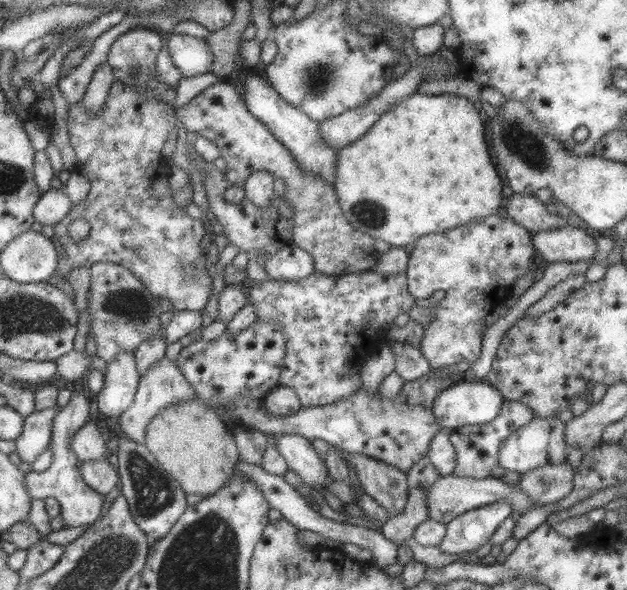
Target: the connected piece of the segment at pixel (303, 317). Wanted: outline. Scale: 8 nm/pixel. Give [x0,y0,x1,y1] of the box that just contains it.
[248,272,415,408]

